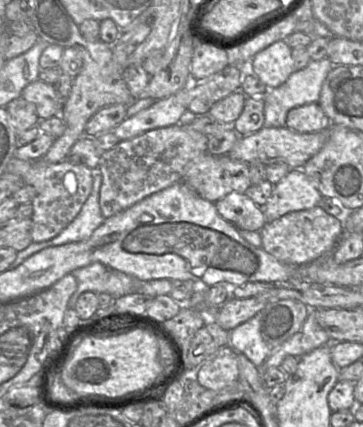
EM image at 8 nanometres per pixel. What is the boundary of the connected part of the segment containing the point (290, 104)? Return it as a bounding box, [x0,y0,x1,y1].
[264,57,334,126]

